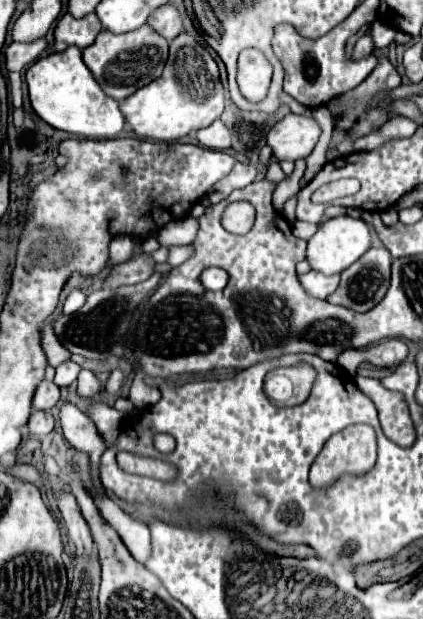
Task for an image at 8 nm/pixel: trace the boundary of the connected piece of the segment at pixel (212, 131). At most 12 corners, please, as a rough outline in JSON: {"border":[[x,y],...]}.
{"border":[[218,119],[196,133],[198,145],[228,149],[228,127]]}

